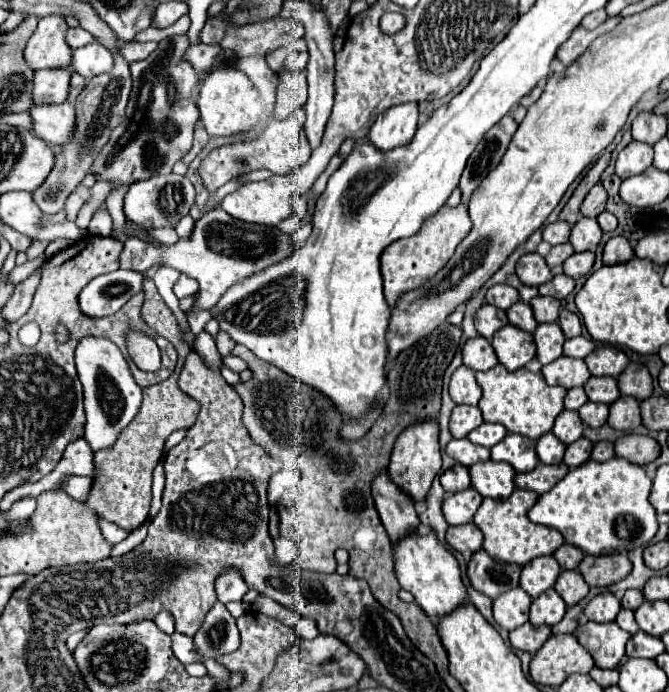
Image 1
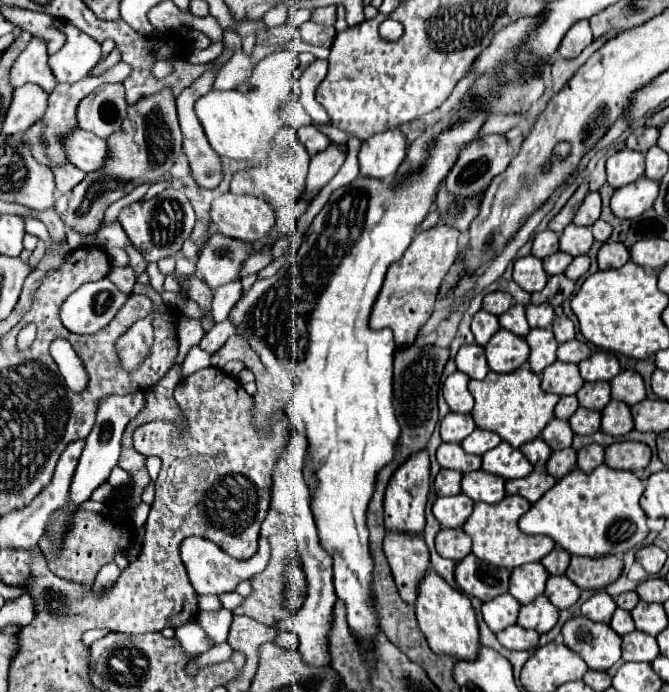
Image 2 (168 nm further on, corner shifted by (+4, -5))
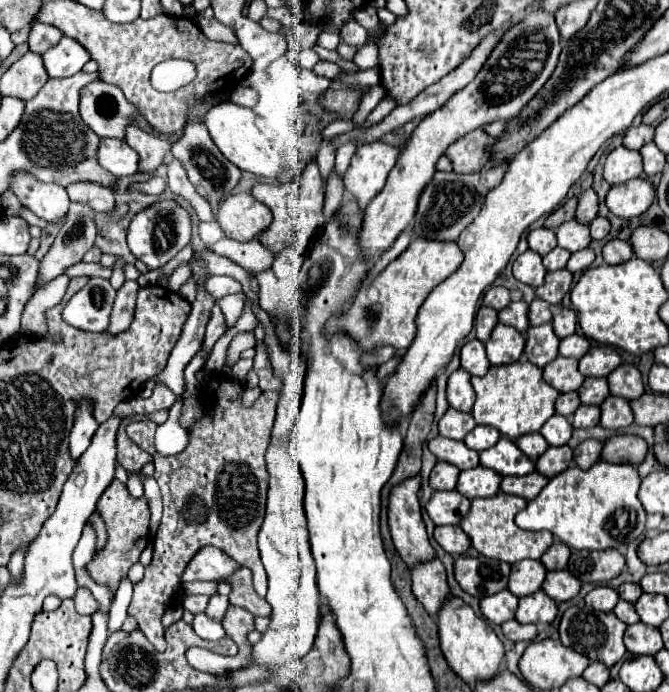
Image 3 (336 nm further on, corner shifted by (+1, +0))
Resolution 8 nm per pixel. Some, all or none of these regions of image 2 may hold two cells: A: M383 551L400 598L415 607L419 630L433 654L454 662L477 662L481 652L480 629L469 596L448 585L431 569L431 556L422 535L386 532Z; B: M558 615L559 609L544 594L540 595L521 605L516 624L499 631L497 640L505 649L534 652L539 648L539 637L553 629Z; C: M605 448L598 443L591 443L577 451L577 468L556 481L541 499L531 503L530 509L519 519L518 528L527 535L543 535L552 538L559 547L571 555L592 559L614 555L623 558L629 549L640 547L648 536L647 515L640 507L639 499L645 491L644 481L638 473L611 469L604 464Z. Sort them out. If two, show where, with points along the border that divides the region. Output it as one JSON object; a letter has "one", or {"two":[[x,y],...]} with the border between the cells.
{"A":{"two":[[430,569],[417,586],[417,597],[414,605]]},"B":{"two":[[516,624],[535,630],[540,634]]},"C":{"two":[[603,464],[596,466],[588,473],[576,468]]}}

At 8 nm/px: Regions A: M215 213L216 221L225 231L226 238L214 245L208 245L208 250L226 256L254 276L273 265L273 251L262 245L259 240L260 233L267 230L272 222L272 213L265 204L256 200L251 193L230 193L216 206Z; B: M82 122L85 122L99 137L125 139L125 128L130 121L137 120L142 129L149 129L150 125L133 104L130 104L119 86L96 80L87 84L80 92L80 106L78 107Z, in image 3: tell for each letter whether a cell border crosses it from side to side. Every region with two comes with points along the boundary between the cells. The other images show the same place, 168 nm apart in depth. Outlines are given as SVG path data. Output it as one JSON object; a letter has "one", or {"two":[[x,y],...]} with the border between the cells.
{"A":{"two":[[259,235],[255,234],[246,241],[226,237]]},"B":"one"}

